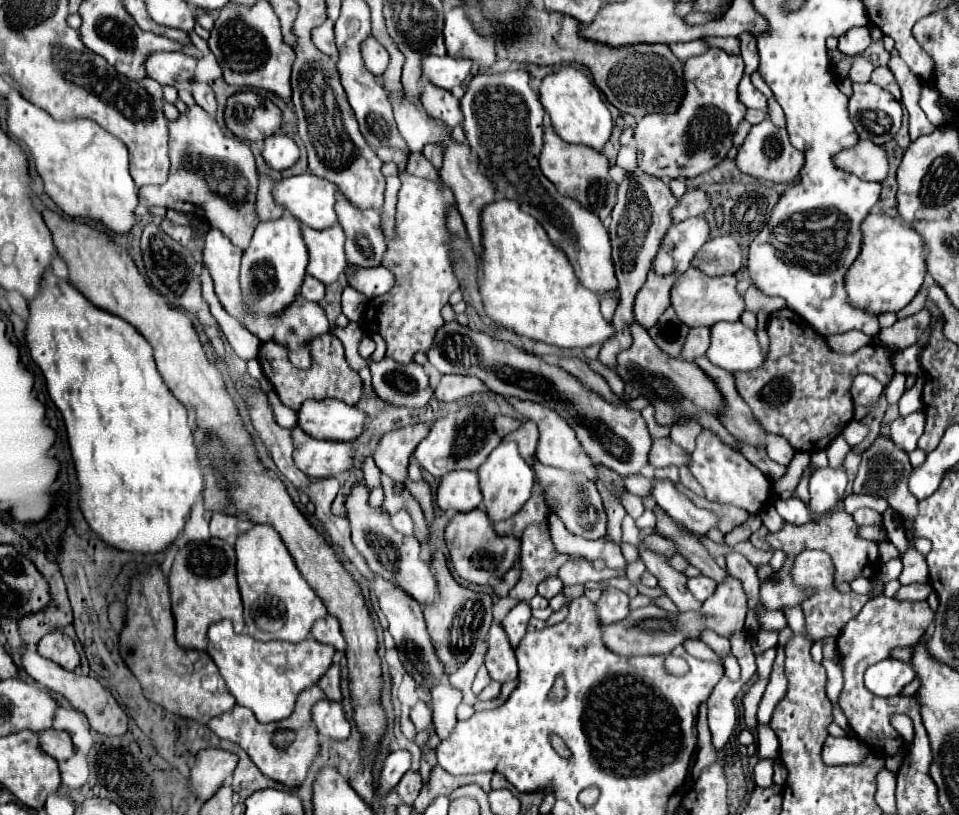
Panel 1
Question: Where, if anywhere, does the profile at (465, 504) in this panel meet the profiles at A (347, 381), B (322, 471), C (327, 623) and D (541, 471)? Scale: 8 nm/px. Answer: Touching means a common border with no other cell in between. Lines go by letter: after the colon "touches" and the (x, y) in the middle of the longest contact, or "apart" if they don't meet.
A: apart
B: apart
C: apart
D: apart

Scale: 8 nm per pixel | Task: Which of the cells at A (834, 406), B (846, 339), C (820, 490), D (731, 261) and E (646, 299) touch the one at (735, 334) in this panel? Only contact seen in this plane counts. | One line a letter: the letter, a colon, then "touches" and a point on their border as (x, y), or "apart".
A: touches (754, 369)
B: apart
C: apart
D: apart
E: apart

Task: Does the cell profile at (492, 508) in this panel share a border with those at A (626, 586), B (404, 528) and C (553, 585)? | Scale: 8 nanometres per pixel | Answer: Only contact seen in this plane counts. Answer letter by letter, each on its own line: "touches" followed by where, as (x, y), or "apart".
A: apart
B: apart
C: apart

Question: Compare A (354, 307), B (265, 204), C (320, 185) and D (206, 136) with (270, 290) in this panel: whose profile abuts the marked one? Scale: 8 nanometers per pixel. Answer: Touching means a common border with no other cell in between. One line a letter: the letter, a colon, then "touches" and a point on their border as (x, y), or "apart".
A: apart
B: touches (273, 218)
C: touches (294, 217)
D: touches (251, 236)

